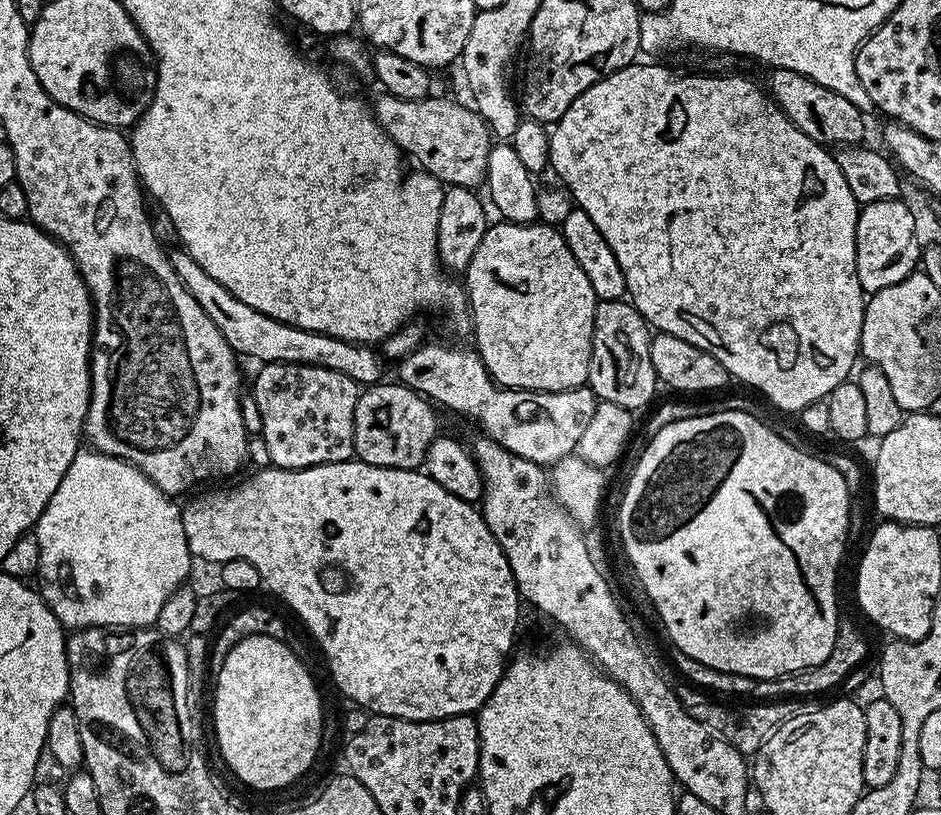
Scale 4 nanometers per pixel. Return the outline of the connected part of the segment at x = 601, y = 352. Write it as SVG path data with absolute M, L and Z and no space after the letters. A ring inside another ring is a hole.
M627 299L597 303L587 382L597 401L639 410L655 398L658 381L650 358L651 345L648 321Z

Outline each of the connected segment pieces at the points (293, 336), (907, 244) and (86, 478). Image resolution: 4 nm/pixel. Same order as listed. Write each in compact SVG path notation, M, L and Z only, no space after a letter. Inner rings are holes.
M177 250L170 256L174 266L174 274L190 290L194 302L206 310L210 322L222 330L222 338L231 346L237 357L249 356L252 360L260 360L265 364L305 364L306 366L322 366L322 370L338 370L338 374L346 374L356 384L371 386L381 383L380 371L386 366L386 360L375 347L367 344L349 344L342 338L334 338L330 334L318 334L314 330L302 330L298 326L290 326L278 322L278 318L270 318L270 314L262 314L262 310L254 310L254 306L246 306L222 286L222 282L214 282L194 258L183 250Z
M900 198L883 200L863 205L860 209L856 227L856 269L858 270L858 282L865 294L886 290L886 286L894 286L894 282L902 282L907 276L917 271L921 263L921 249L918 238L915 237L914 214L912 208L904 205L902 201L903 199Z
M95 450L76 453L70 470L58 482L58 490L54 490L34 525L40 551L38 591L65 629L131 630L155 625L158 610L187 581L184 579L194 563L184 533L182 508L176 503L173 497L158 490L142 470L125 460Z

